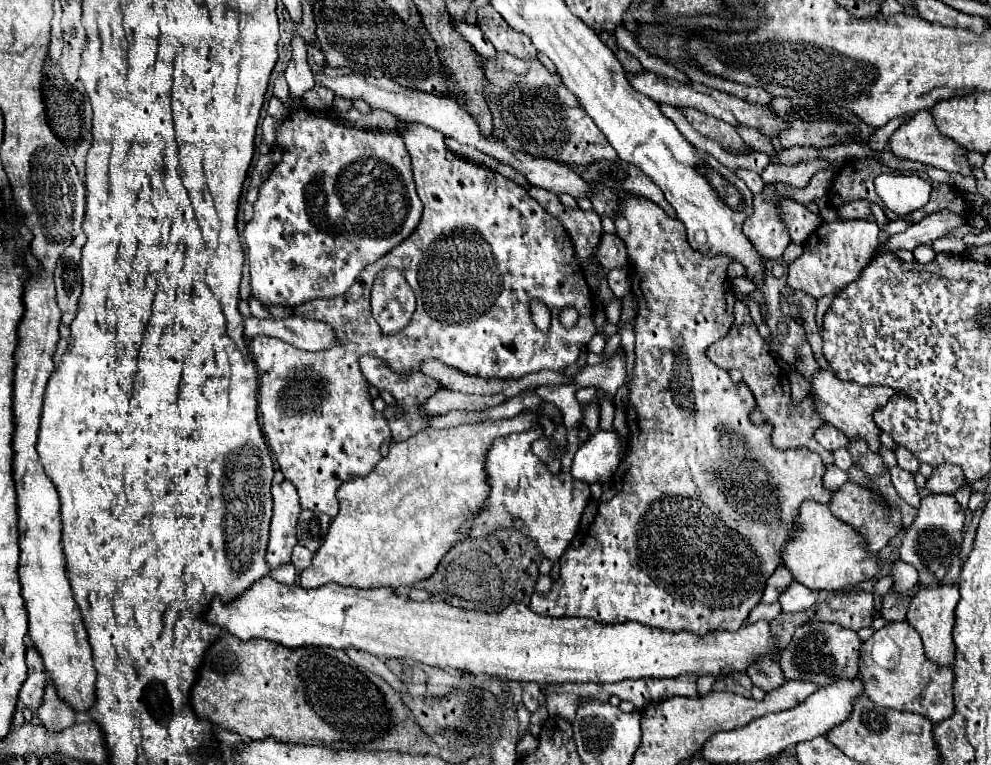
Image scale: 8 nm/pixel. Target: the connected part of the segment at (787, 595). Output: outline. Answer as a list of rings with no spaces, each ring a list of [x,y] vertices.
[[[792,582],[778,598],[782,612],[796,612],[796,610],[808,610],[816,604],[818,592],[810,590],[798,582]]]

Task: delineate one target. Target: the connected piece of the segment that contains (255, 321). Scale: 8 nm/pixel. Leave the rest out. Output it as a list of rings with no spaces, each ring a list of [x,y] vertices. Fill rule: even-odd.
[[[254,316],[244,318],[244,336],[254,338],[258,334],[280,338],[296,348],[304,348],[310,352],[326,350],[328,346],[332,346],[332,342],[336,342],[332,328],[328,324],[298,316],[288,316],[284,320],[276,318],[260,320]]]

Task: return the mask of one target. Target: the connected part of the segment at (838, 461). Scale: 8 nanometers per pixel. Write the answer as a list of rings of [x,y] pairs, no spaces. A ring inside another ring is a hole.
[[[838,448],[832,452],[834,454],[834,464],[840,468],[840,470],[848,470],[852,466],[852,458],[850,454],[846,452],[846,448]]]

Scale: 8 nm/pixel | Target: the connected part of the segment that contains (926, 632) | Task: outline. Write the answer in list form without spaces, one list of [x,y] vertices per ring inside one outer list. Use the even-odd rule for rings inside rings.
[[[944,584],[944,586],[932,586],[932,588],[920,588],[916,596],[910,600],[906,622],[920,634],[924,642],[926,658],[932,660],[938,666],[950,666],[954,658],[954,646],[952,646],[952,626],[954,626],[954,610],[960,600],[958,584]]]

